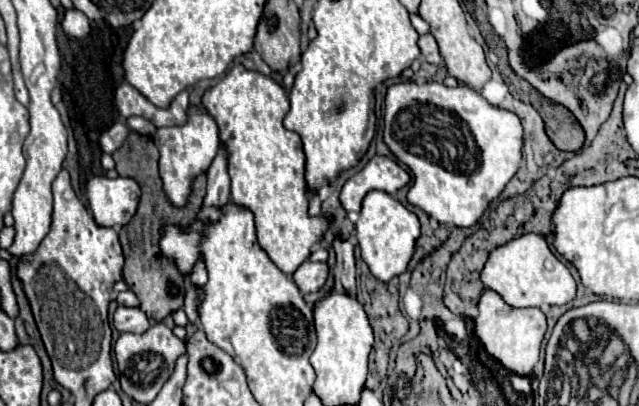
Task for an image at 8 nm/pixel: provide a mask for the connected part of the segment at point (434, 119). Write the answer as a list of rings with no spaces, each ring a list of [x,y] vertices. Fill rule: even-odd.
[[[402,82],[394,84],[386,92],[384,110],[384,142],[404,162],[416,176],[416,184],[408,190],[408,202],[422,208],[430,218],[440,224],[450,224],[456,228],[472,228],[490,202],[494,202],[512,180],[520,168],[522,160],[522,124],[516,114],[494,108],[480,92],[470,86],[448,88],[440,82]]]

